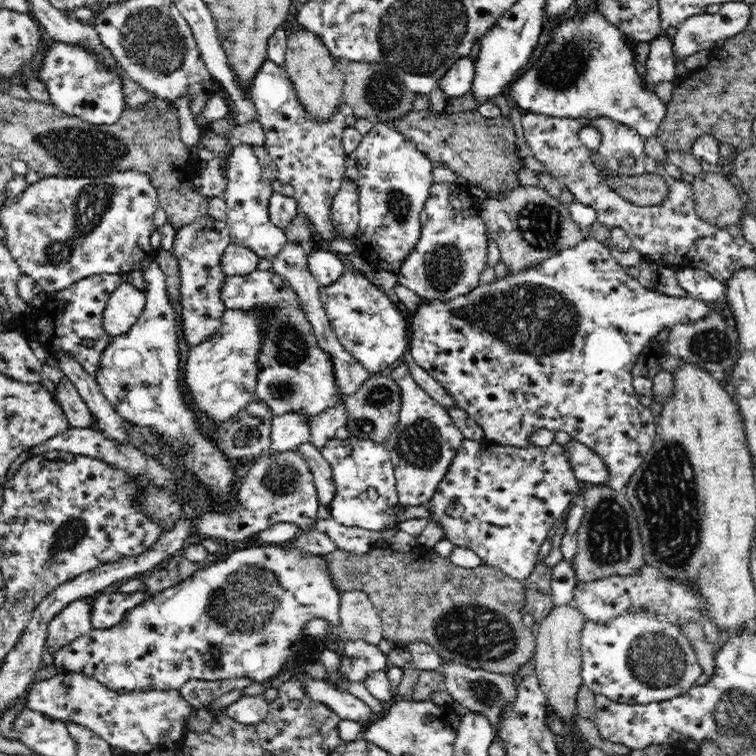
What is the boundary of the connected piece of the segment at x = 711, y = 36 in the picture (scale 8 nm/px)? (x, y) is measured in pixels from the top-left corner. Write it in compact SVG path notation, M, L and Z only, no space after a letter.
M731 2L720 5L719 12L713 15L697 14L683 20L681 25L673 31L673 49L677 55L676 74L682 75L686 72L684 67L684 60L700 50L711 50L712 44L716 41L725 41L727 38L740 34L742 30L746 29L751 17L751 9L749 5L742 2Z

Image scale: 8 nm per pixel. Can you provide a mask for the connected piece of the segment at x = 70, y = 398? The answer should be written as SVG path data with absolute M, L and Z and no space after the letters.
M66 378L56 388L56 399L66 415L70 427L95 428L93 416L76 387Z

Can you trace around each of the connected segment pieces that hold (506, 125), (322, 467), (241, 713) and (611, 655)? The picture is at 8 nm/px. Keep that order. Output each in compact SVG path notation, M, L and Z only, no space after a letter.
M415 93L413 107L404 118L388 124L398 128L397 131L409 138L435 165L442 164L465 178L468 186L494 194L505 194L506 187L520 187L517 172L525 163L516 152L514 125L508 117L486 118L477 110L452 115L436 113L430 107L429 94Z
M310 441L296 446L296 451L310 465L319 504L330 507L335 490L330 463L324 458L320 450L314 448L314 444Z
M262 694L256 696L243 695L234 704L225 709L225 716L242 725L258 725L266 719L270 710L270 702Z
M632 608L608 622L585 621L580 646L583 684L618 704L670 700L686 694L702 676L694 648L681 629L641 608Z

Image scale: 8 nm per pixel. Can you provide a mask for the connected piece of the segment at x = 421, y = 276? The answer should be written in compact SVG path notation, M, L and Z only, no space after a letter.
M442 183L429 188L430 192L420 213L421 236L414 252L402 264L397 280L416 293L422 300L448 302L464 296L479 286L479 280L488 267L489 235L480 218L482 204L472 196L468 186Z

